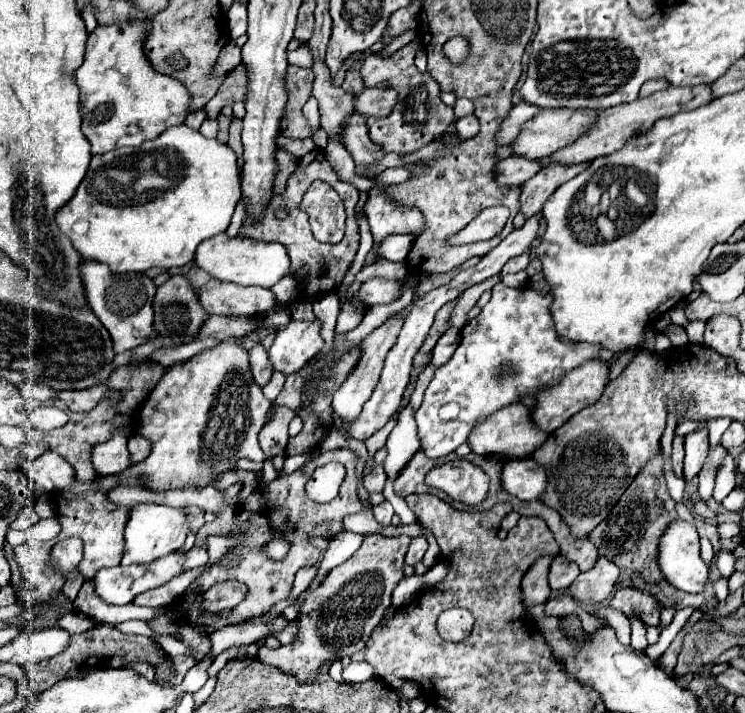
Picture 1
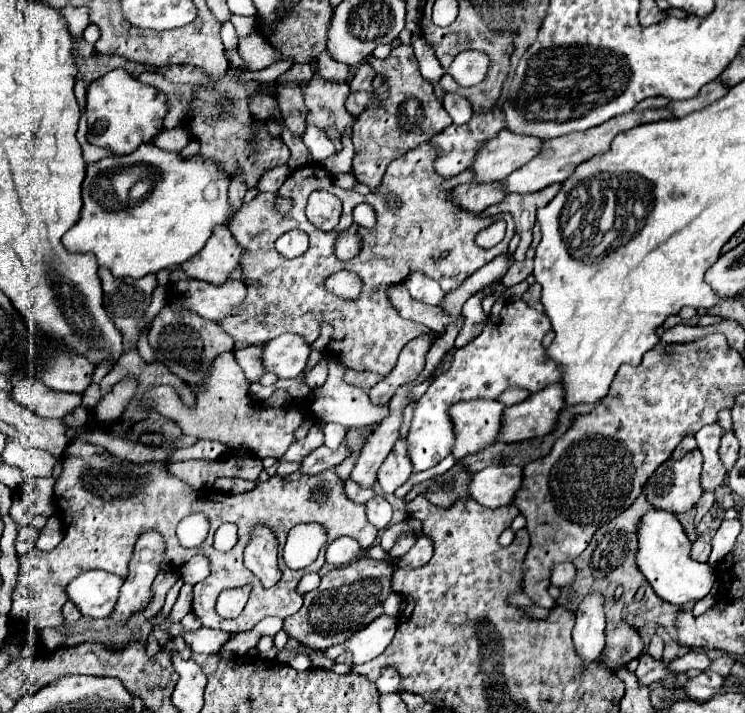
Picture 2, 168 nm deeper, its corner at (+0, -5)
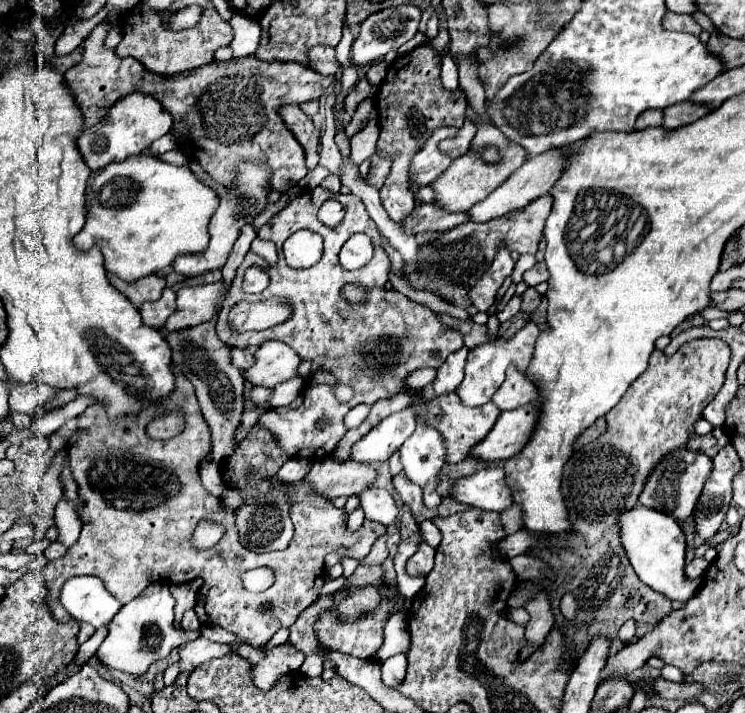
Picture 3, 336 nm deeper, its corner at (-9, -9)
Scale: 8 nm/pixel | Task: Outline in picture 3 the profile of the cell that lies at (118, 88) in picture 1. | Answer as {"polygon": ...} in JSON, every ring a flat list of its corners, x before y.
{"polygon":[[129,94,127,98,121,98,121,102,117,102,113,108,109,108,109,114,97,122,97,126,79,134,77,148,91,170,101,170,109,162,123,162,129,154,141,154,151,146,151,142,171,130,171,122,171,114,159,102,153,102,153,98,145,94]]}

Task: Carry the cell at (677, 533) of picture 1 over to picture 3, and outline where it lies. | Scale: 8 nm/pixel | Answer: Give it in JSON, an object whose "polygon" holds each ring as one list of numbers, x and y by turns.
{"polygon":[[635,506,617,518,621,546,627,552,627,558,643,584,665,594,669,600,687,602,701,586,701,580,689,580,685,576,685,534,679,528,677,520,669,514]]}

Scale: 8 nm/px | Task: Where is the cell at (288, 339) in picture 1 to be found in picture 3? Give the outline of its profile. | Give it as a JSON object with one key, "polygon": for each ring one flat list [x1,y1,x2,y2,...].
{"polygon":[[269,340,255,352,255,364,243,372,245,382,253,386,273,388,297,374,301,358,283,342]]}

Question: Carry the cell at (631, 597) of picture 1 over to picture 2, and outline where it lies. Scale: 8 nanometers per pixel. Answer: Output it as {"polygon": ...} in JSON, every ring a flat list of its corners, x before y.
{"polygon":[[624,620,606,624,606,656,604,662,616,670,622,664,628,664,632,658,642,654,644,642,640,632]]}

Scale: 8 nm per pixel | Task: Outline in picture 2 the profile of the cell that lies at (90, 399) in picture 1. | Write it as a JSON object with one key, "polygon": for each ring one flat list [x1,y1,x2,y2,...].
{"polygon":[[22,378,10,396,42,418,64,418,82,406,82,394,50,390,38,378]]}

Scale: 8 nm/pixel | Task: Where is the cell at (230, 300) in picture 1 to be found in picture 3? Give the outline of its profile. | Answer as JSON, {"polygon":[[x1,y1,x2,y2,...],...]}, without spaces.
{"polygon":[[203,284,177,290,177,310,167,318,165,330,177,332,207,322,223,302,223,284]]}

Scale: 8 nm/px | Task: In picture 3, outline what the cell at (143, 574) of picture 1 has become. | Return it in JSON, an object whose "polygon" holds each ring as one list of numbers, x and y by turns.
{"polygon":[[77,576,67,580,61,588,59,602,73,620,87,622,93,628,109,624,121,608,121,602,105,590,97,576]]}

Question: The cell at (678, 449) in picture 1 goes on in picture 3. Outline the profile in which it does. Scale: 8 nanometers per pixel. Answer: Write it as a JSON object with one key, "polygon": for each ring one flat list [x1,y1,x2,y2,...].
{"polygon":[[715,428,715,430,711,430,709,434,705,434,705,436,697,436,697,434,691,434,691,438,689,438,689,442,687,442,687,448,689,450,701,450,701,452,705,452,707,456,715,456,725,444,729,442,729,436,725,434,725,430,723,428]]}

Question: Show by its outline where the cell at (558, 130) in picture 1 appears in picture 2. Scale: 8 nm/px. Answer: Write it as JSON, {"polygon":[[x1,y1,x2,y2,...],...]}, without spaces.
{"polygon":[[500,130,500,134,488,140,478,152,472,170,476,172,476,182,504,180,508,174,530,162,540,146,542,138,532,138,524,134,512,134,510,130]]}

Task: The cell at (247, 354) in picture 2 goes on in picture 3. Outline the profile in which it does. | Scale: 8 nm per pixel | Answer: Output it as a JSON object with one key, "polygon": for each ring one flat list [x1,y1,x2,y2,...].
{"polygon":[[231,348,231,362,239,368,239,370,247,370,249,366,253,366,255,358,249,350,239,350,239,348]]}

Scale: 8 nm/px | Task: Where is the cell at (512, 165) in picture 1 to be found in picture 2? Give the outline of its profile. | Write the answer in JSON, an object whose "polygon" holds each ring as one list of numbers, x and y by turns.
{"polygon":[[468,182,454,188,454,200,470,212,486,210,488,206,502,202,504,196,504,190,496,190,496,182]]}

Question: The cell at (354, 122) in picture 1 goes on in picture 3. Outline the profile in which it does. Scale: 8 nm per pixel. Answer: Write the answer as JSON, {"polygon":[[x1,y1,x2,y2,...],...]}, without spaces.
{"polygon":[[107,20,101,22,91,32,91,36,81,44,83,60,65,72,67,88,69,88,71,96,75,98,75,104,83,112,81,114,83,130,95,126,107,114,107,108,111,108,119,98,137,90,137,92,153,96,169,110,169,114,173,116,171,132,175,136,177,150,189,158,195,158,213,176,213,180,217,184,229,186,233,180,235,166,247,164,247,162,267,164,273,170,271,188,279,190,279,192,287,192,301,178,305,178,305,174,307,174,305,162,299,162,299,158,283,158,283,122,281,120,277,122,279,108,285,104,301,104,301,102,319,98,331,86,333,76,321,76,315,70,311,70,309,66,301,66,297,62,263,62,255,56,235,58,229,62,211,62,211,64,205,64,195,70,175,74,175,76,159,76,159,74,147,72,133,58,125,58,125,60,115,58,115,52,105,48,105,36,107,36,109,28,111,28,111,24]]}

